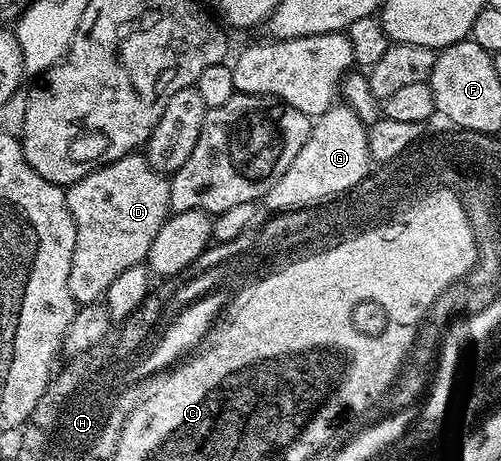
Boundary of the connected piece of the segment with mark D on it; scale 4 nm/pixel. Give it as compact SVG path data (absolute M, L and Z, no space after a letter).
M133 152L122 156L118 160L114 160L108 166L100 166L94 172L90 172L86 176L82 176L82 180L72 183L67 187L64 195L64 204L68 211L72 214L72 224L74 227L74 245L72 248L72 267L70 268L70 292L72 293L72 301L76 304L85 302L99 302L107 295L110 284L114 284L114 280L118 280L118 276L122 276L122 272L126 272L126 268L134 268L141 265L147 259L150 252L150 244L154 244L154 236L158 236L158 228L162 228L162 224L170 216L170 188L168 187L169 179L156 171L152 165L148 163L147 157L143 153Z

